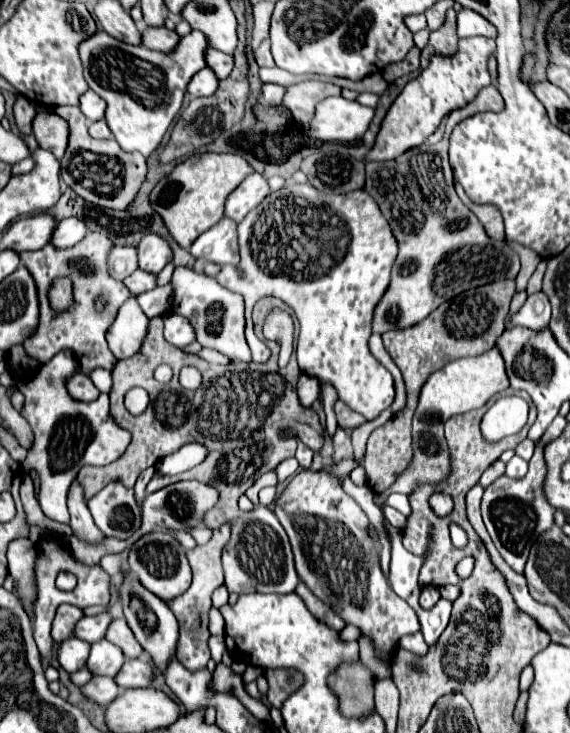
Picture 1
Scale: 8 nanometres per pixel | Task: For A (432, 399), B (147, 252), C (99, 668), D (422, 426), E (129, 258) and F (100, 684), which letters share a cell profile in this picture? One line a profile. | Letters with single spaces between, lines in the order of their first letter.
A D
B
C
E
F

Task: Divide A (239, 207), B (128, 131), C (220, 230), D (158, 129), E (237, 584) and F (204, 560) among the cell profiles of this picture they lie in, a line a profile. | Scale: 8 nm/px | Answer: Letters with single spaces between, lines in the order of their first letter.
A
B D
C
E
F

